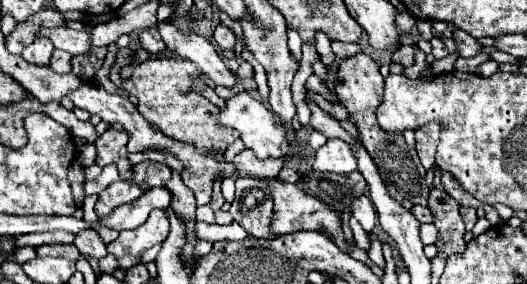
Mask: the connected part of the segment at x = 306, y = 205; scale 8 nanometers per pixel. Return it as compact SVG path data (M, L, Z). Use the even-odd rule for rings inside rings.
M276 182L272 188L272 198L274 198L274 216L272 216L272 234L282 236L282 234L292 234L292 232L300 232L300 230L312 230L312 232L322 232L326 236L330 236L330 240L346 254L352 250L354 244L348 244L344 238L344 230L342 230L342 222L338 212L334 212L330 206L326 206L324 202L320 202L318 198L306 194L304 190L300 190L296 184L286 184L286 182Z

